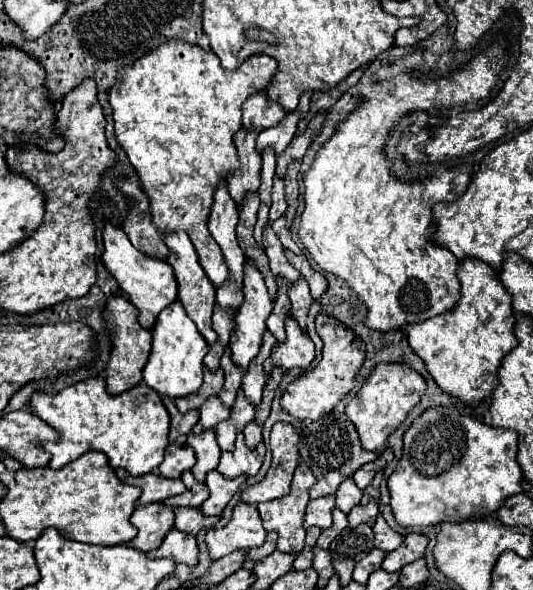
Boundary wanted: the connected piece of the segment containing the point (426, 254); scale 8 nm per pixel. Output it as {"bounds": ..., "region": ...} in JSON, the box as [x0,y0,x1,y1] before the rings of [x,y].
{"bounds":[300,43,506,333],"region":[[[498,43],[486,49],[484,55],[472,59],[464,69],[452,73],[450,77],[428,77],[418,79],[414,75],[398,75],[392,81],[382,81],[368,89],[366,101],[356,107],[346,121],[336,127],[334,137],[324,143],[318,151],[310,171],[304,175],[304,201],[306,207],[302,211],[300,221],[300,241],[312,255],[312,259],[328,273],[344,279],[352,291],[356,291],[358,299],[366,305],[368,315],[364,319],[368,329],[388,333],[392,329],[402,329],[410,323],[420,323],[452,311],[460,299],[458,285],[458,259],[444,247],[438,247],[430,241],[432,237],[432,207],[436,203],[452,203],[456,201],[470,183],[470,167],[454,167],[442,171],[442,177],[428,177],[418,183],[402,183],[390,173],[390,161],[384,157],[384,141],[398,123],[398,117],[412,109],[442,109],[464,105],[470,101],[478,101],[490,93],[496,85],[496,77],[506,65],[504,47]]]}

